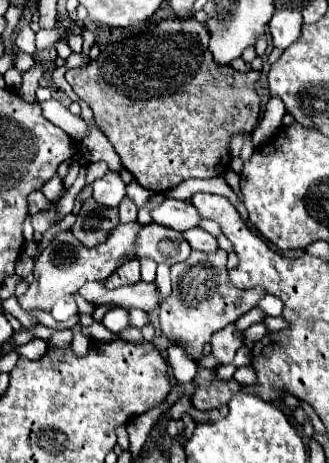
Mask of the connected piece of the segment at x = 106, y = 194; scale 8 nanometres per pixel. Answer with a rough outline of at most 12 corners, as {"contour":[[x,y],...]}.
{"contour":[[116,171],[94,181],[94,199],[102,207],[118,207],[126,183]]}

